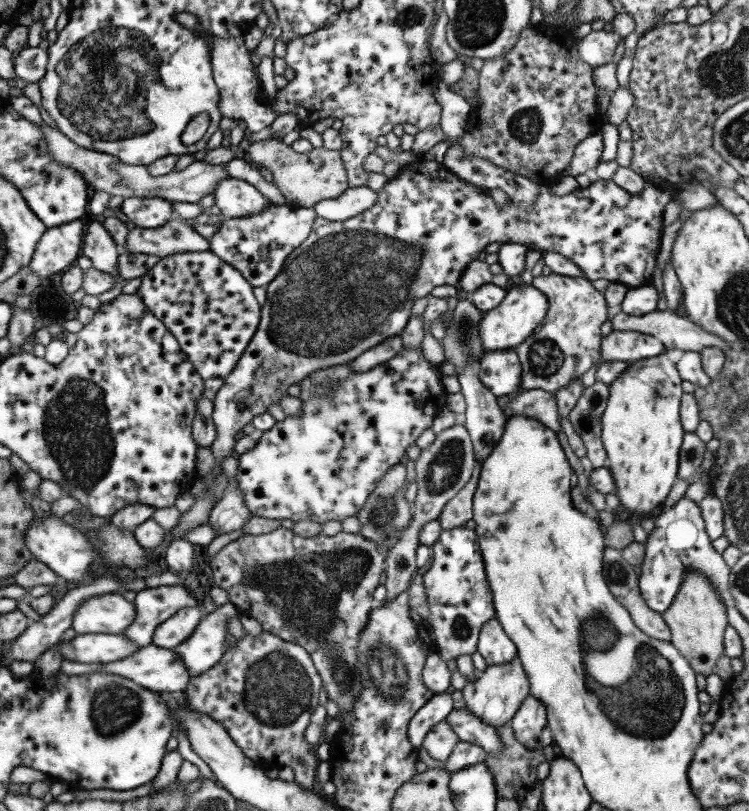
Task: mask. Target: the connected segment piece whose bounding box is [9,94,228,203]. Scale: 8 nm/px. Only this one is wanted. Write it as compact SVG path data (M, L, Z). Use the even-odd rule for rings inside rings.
M25 95L11 97L9 98L9 102L13 111L22 116L22 118L37 124L37 127L41 129L43 141L45 141L45 147L47 147L47 153L57 163L79 171L91 192L103 190L109 193L110 196L122 196L124 199L129 197L157 197L169 202L197 203L200 198L203 198L206 194L211 194L215 190L215 186L217 186L219 180L225 180L228 177L227 171L223 169L223 165L212 165L203 163L203 161L193 161L181 171L171 170L167 174L153 176L147 172L147 168L143 165L125 164L113 155L95 152L94 150L87 150L82 146L77 146L77 144L71 142L64 134L61 134L59 130L47 126L40 118L37 106L29 98L25 97Z

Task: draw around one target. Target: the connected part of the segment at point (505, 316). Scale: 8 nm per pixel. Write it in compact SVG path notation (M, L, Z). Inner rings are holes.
M519 284L506 290L501 302L491 310L484 311L479 321L479 340L485 351L506 350L517 348L523 340L539 326L545 311L547 311L547 298L533 285Z

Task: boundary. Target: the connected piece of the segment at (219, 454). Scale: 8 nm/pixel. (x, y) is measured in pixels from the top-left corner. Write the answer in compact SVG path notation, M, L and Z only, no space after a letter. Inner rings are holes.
M420 158L413 163L408 163L400 167L397 175L392 179L388 179L385 184L383 184L383 187L376 191L377 199L375 199L373 206L365 209L362 213L335 222L316 217L316 220L311 225L311 230L307 238L286 257L278 276L271 280L269 284L265 285L267 298L264 300L264 303L260 305L260 319L255 329L255 334L250 338L250 342L247 343L247 346L243 349L243 354L237 359L235 367L233 367L229 375L225 377L223 385L219 387L219 390L217 390L215 394L215 398L212 401L211 419L213 419L217 436L215 436L215 440L211 442L211 447L209 448L215 458L216 468L211 471L209 475L204 476L203 480L210 480L210 478L221 474L220 461L222 458L231 458L230 451L234 449L235 432L245 431L250 420L254 416L265 412L269 404L279 404L279 400L287 396L285 390L287 390L291 384L298 384L305 377L309 376L311 372L315 372L315 370L319 370L319 368L348 364L354 358L357 358L361 352L365 352L367 348L373 348L375 344L383 342L383 340L389 338L389 336L400 334L405 324L407 324L407 320L409 320L409 314L413 310L413 301L416 298L429 295L429 292L431 292L434 286L449 284L449 286L454 287L455 284L458 283L457 280L459 280L459 276L461 276L461 272L463 272L466 264L476 260L478 254L484 251L487 244L491 244L491 242L517 242L517 244L525 244L527 250L539 251L541 254L555 252L557 255L563 256L566 260L573 262L581 271L581 274L583 274L582 277L591 282L603 278L603 280L623 284L631 289L651 284L651 273L653 272L656 261L655 257L659 246L659 237L661 236L663 227L661 212L663 212L663 206L670 200L671 194L669 194L669 191L653 184L653 182L645 180L643 189L641 189L639 193L631 194L619 188L611 179L598 179L597 181L590 182L585 188L577 188L562 196L553 195L550 190L550 184L543 185L539 183L538 190L539 193L537 193L535 201L529 205L529 209L519 209L519 207L515 207L511 201L508 201L505 206L499 208L499 206L495 205L491 197L489 197L489 190L464 181L455 173L449 171L443 163L438 164L433 158L431 160L422 160Z

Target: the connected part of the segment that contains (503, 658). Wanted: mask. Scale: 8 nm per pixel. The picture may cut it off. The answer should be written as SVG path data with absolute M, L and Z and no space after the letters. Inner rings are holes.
M495 618L482 624L476 642L476 651L483 657L487 666L511 662L517 656L515 645Z

